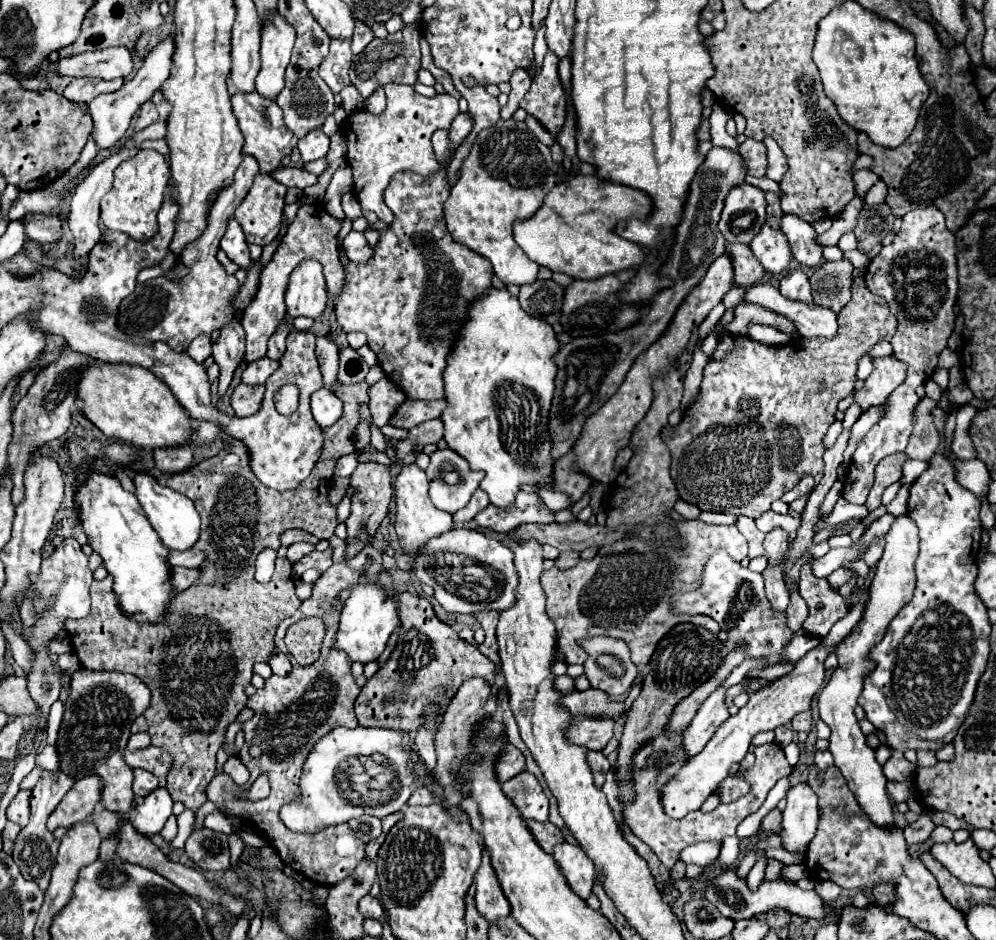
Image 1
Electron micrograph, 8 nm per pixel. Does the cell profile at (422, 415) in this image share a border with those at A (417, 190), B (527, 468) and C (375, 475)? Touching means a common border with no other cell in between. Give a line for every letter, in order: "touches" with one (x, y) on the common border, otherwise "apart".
A: touches (424, 400)
B: touches (445, 407)
C: apart

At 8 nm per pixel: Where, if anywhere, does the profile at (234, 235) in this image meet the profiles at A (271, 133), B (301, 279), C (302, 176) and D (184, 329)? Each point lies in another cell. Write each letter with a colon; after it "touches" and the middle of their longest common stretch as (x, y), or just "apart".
A: apart
B: apart
C: apart
D: touches (224, 230)

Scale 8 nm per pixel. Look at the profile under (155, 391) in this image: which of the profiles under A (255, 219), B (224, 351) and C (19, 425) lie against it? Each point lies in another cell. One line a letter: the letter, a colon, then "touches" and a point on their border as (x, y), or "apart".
A: apart
B: apart
C: touches (80, 378)

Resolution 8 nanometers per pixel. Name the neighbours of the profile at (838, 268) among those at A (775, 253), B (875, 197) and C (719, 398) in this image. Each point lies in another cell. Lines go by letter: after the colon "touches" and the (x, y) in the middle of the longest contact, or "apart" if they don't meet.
A: apart
B: apart
C: touches (849, 299)

